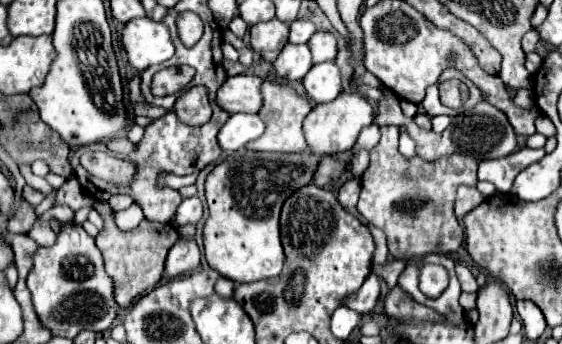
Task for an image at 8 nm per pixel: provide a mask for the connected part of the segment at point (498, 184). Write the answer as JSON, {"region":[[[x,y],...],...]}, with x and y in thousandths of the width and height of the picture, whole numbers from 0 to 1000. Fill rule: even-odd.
{"region":[[[925,433],[907,445],[904,456],[893,462],[875,462],[875,468],[858,468],[851,485],[851,520],[854,526],[872,526],[890,561],[904,561],[915,515],[940,480],[961,468],[968,456],[968,433]]]}

